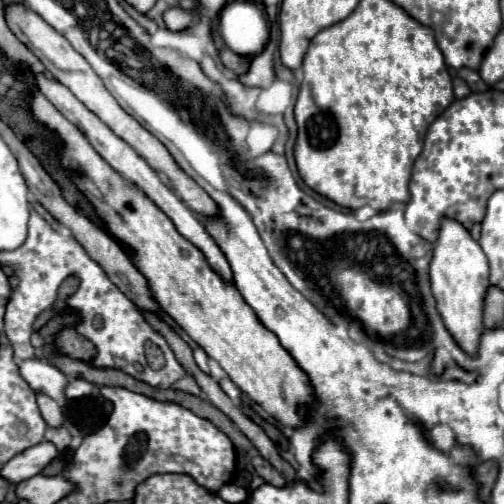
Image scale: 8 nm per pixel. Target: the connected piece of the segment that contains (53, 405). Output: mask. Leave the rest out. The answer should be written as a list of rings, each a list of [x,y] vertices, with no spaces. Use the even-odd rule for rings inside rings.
[[[38,394],[38,406],[40,406],[40,412],[46,420],[48,426],[62,426],[62,420],[64,420],[64,414],[62,414],[62,408],[56,400],[44,396],[44,394]]]

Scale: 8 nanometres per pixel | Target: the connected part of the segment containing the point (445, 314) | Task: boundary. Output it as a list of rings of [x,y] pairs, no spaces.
[[[442,218],[440,234],[438,240],[434,242],[434,256],[430,262],[432,294],[436,298],[436,308],[448,332],[468,354],[476,352],[480,334],[484,330],[482,306],[484,306],[484,292],[488,288],[488,274],[490,274],[488,258],[482,252],[480,244],[472,238],[470,230],[464,228],[454,218]]]

